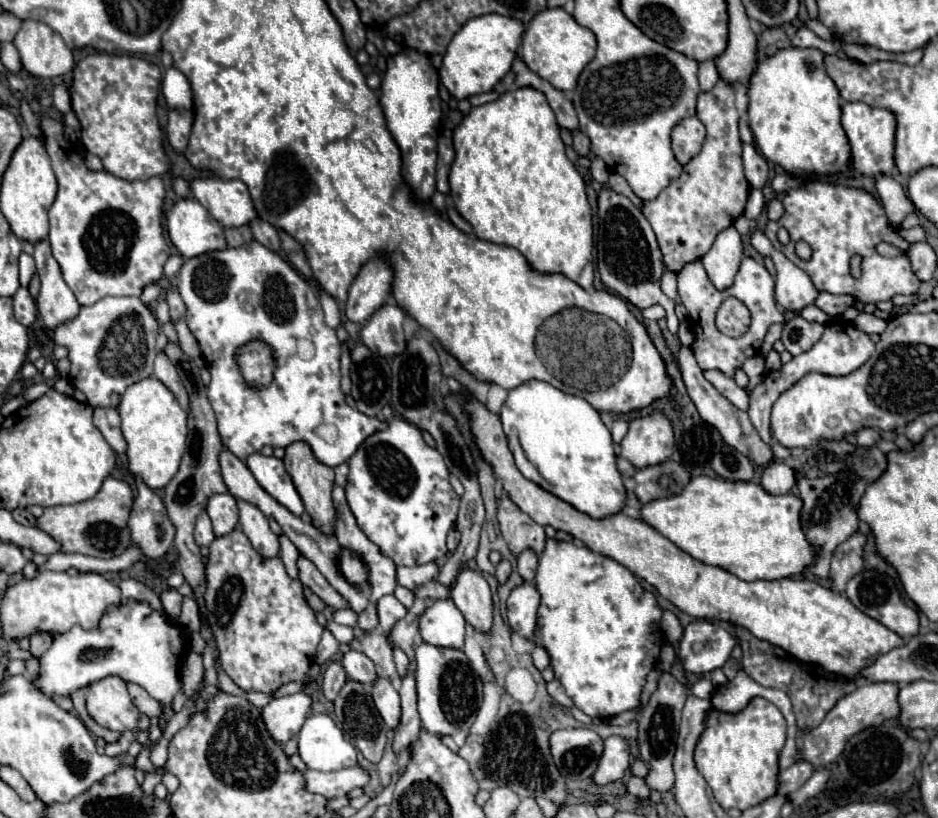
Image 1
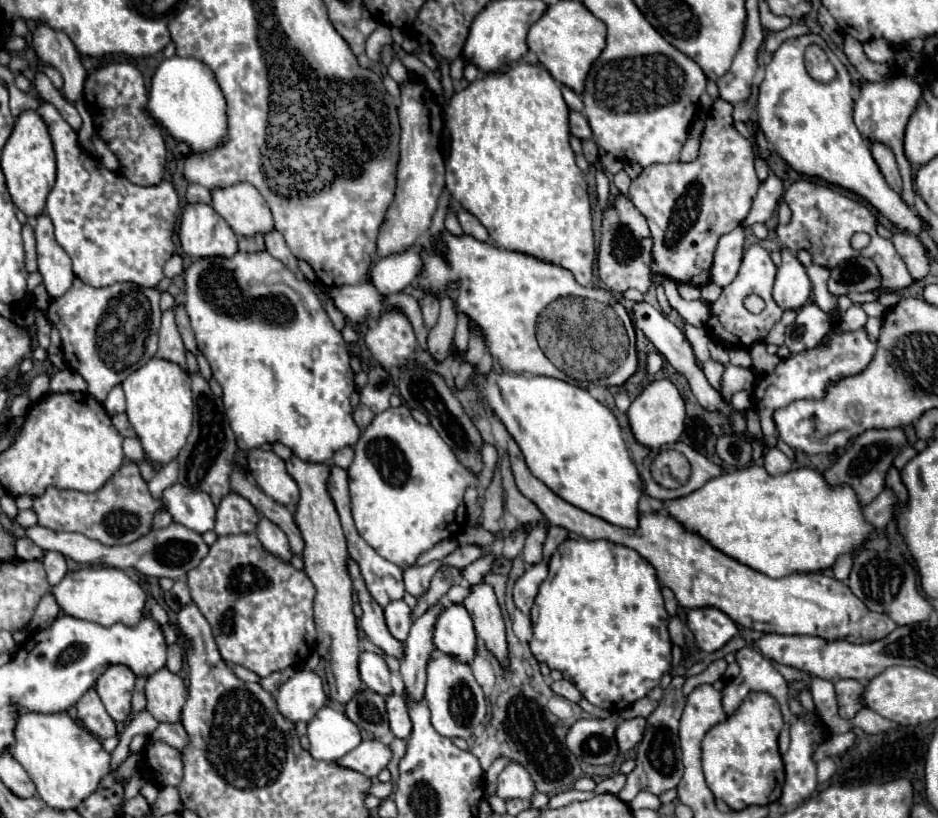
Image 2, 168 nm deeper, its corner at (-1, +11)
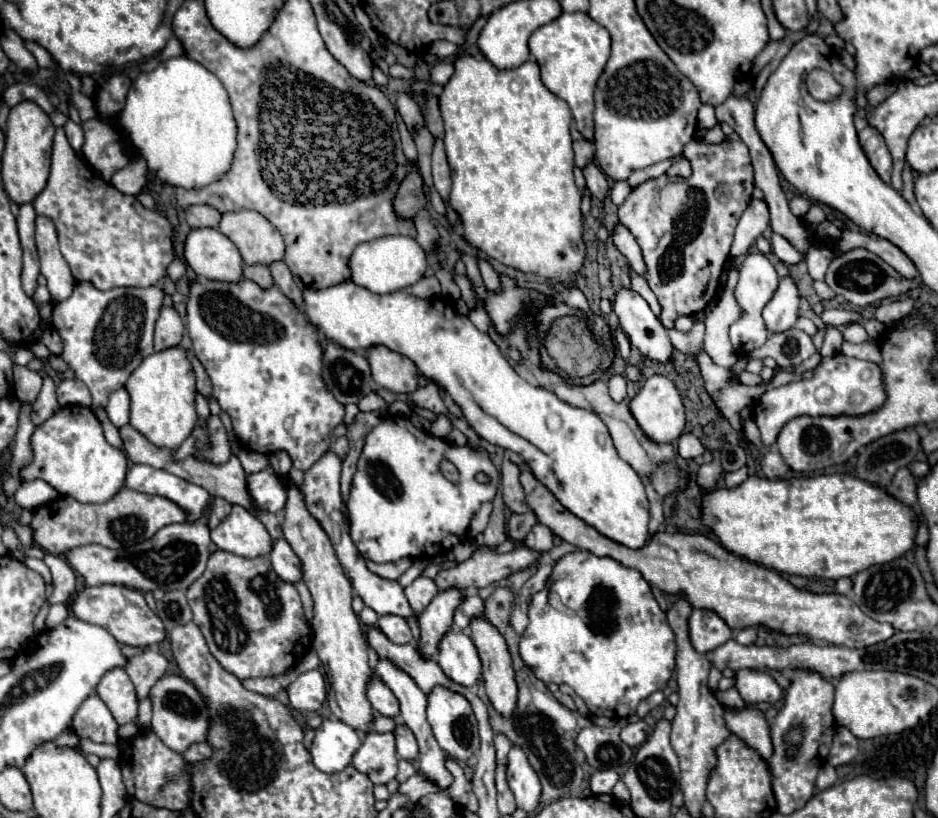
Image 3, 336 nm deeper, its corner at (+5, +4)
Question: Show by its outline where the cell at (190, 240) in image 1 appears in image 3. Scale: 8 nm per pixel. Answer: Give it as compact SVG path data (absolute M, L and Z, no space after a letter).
M192 228L186 236L184 258L198 276L224 282L238 282L242 278L238 248L216 228Z

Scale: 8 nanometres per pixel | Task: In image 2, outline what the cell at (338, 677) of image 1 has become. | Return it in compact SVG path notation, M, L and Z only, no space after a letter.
M290 457L286 461L286 469L292 479L300 487L300 501L296 509L296 525L304 539L304 571L308 579L316 587L314 599L314 621L317 631L316 651L325 660L326 678L330 697L346 705L354 695L360 693L360 673L358 673L358 657L360 649L360 635L358 635L358 619L352 611L352 579L348 573L348 549L346 539L338 521L338 513L330 495L326 493L326 477L330 475L328 465L306 463L298 457Z

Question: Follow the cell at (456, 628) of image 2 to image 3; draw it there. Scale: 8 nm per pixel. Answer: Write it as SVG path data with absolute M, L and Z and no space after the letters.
M448 630L438 644L438 664L442 672L456 684L472 686L480 680L480 658L476 646L466 632Z

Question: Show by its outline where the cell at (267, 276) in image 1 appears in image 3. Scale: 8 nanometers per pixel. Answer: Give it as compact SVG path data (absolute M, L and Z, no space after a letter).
M196 278L190 284L186 308L192 350L210 376L212 396L232 418L236 442L260 454L284 450L290 454L296 470L306 472L312 468L324 452L330 452L334 440L332 432L344 420L344 406L338 400L332 400L332 392L328 392L322 378L324 350L318 342L318 328L308 322L276 284L264 290L248 278L240 278L238 282Z

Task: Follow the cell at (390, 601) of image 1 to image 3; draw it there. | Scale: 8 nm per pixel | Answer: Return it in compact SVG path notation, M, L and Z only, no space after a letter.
M386 614L386 616L380 616L378 620L378 628L394 642L394 644L412 644L412 632L406 624L406 620L402 616L392 616L392 614Z

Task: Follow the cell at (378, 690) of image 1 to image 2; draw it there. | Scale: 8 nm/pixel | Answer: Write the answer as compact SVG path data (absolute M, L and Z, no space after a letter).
M392 693L386 697L386 709L388 709L388 719L390 719L390 729L398 739L408 739L412 733L412 721L408 717L406 701L402 695Z

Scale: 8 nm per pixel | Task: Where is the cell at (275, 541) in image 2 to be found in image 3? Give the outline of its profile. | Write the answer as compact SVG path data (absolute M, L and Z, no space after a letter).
M280 538L272 544L272 552L268 554L274 572L284 580L284 582L298 582L302 580L302 568L300 568L300 560L298 556L292 552L290 544Z

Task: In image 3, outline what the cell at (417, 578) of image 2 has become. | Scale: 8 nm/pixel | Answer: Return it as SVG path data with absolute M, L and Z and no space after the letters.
M418 576L412 584L408 584L404 588L404 594L406 594L412 610L416 614L420 614L430 604L430 600L438 594L438 588L436 588L434 580L430 580L426 576Z

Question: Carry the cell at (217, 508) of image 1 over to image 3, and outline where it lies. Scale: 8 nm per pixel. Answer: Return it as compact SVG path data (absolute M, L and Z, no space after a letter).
M232 506L232 512L212 532L212 542L236 556L256 558L264 556L272 548L272 538L266 526L242 506Z

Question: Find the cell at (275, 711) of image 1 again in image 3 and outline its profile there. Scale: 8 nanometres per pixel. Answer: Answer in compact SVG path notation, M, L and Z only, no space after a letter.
M318 670L304 672L288 686L288 700L294 714L304 716L316 712L326 698L326 682Z

